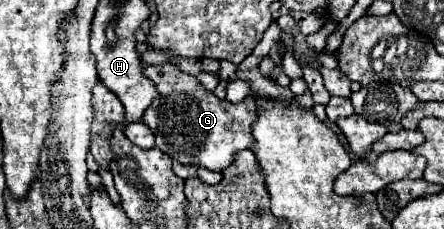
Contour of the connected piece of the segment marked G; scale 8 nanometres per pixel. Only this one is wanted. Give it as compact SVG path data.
M162 63L142 69L160 93L142 115L142 121L156 135L156 147L180 163L206 167L210 171L224 171L240 149L250 149L254 143L252 125L256 121L256 103L246 97L242 103L220 101L212 91L196 85L196 79L182 73L178 67Z

